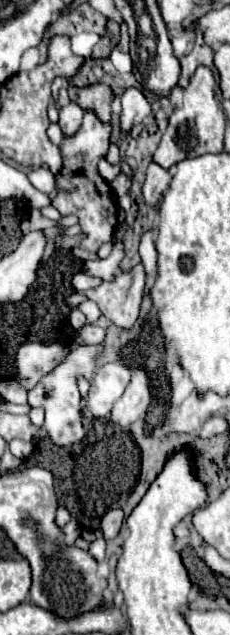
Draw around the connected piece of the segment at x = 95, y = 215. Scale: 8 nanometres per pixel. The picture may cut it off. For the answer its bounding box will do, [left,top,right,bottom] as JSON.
[52,113,118,253]

